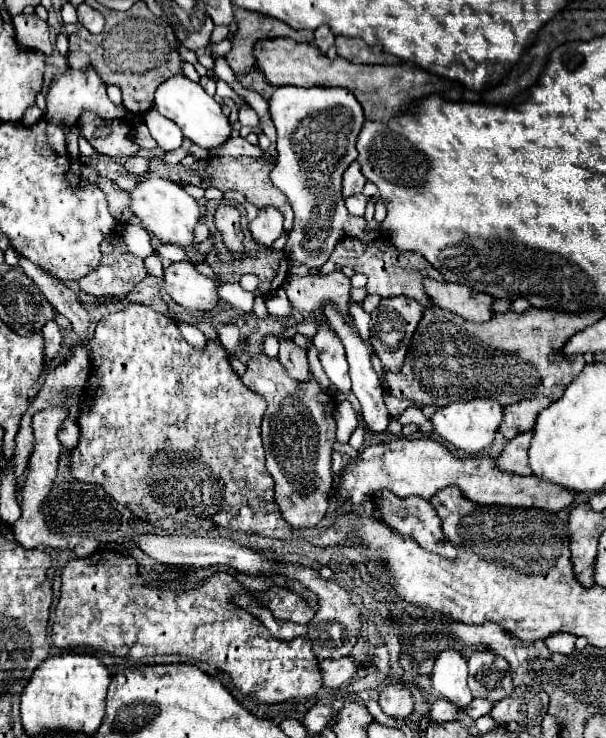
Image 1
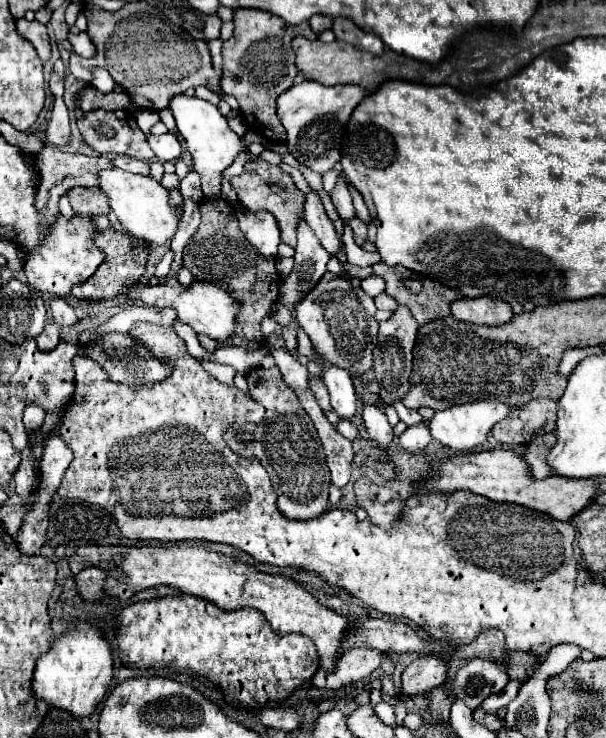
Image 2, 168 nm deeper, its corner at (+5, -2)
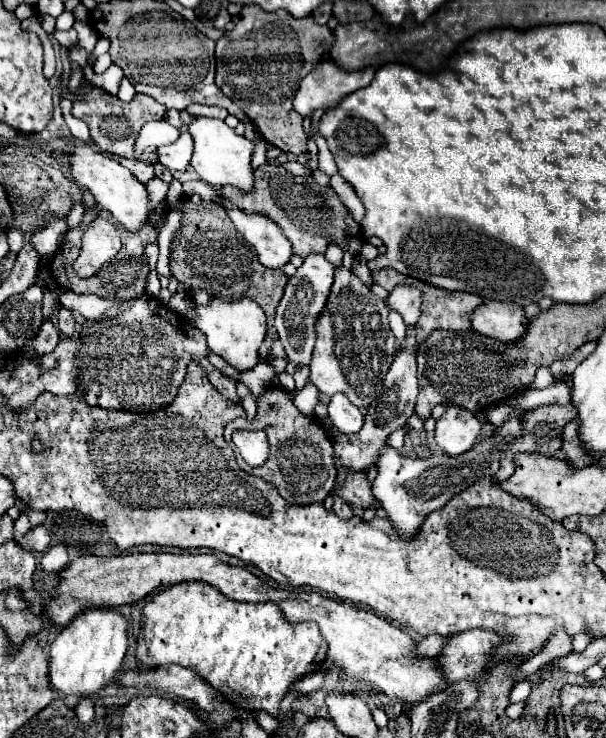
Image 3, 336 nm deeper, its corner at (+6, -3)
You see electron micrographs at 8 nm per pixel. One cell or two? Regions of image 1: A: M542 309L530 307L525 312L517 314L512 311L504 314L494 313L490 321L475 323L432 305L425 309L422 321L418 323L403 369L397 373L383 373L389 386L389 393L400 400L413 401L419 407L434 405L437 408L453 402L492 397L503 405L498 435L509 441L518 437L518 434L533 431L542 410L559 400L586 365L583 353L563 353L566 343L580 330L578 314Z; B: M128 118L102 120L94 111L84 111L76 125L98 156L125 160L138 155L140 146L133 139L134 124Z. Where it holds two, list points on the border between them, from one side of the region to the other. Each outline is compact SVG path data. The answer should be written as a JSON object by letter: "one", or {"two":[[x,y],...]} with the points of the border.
{"A":{"two":[[552,401],[545,395],[537,394],[503,407]]},"B":"one"}

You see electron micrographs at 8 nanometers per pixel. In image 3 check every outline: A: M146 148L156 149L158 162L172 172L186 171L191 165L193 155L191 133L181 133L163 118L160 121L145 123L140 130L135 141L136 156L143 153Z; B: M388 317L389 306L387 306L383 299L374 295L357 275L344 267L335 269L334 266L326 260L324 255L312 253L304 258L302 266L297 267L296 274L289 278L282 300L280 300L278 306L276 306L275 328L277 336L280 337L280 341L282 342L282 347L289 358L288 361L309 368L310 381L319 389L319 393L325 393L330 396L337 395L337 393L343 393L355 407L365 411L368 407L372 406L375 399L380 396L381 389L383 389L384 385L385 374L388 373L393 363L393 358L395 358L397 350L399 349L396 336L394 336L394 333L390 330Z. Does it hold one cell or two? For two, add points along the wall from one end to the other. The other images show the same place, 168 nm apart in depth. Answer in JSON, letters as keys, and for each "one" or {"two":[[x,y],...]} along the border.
{"A":{"two":[[180,132],[175,141],[161,145],[156,149]]},"B":{"two":[[335,269],[334,278],[323,311],[316,319],[316,340],[308,366]]}}

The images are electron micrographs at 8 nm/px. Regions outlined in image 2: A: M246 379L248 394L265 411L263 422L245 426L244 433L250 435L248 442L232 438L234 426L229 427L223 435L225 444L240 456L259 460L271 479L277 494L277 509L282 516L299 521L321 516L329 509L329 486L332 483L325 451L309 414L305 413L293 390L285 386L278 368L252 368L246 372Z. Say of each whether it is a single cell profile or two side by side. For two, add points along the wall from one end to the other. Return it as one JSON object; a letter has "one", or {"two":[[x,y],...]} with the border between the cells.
{"A":"one"}

